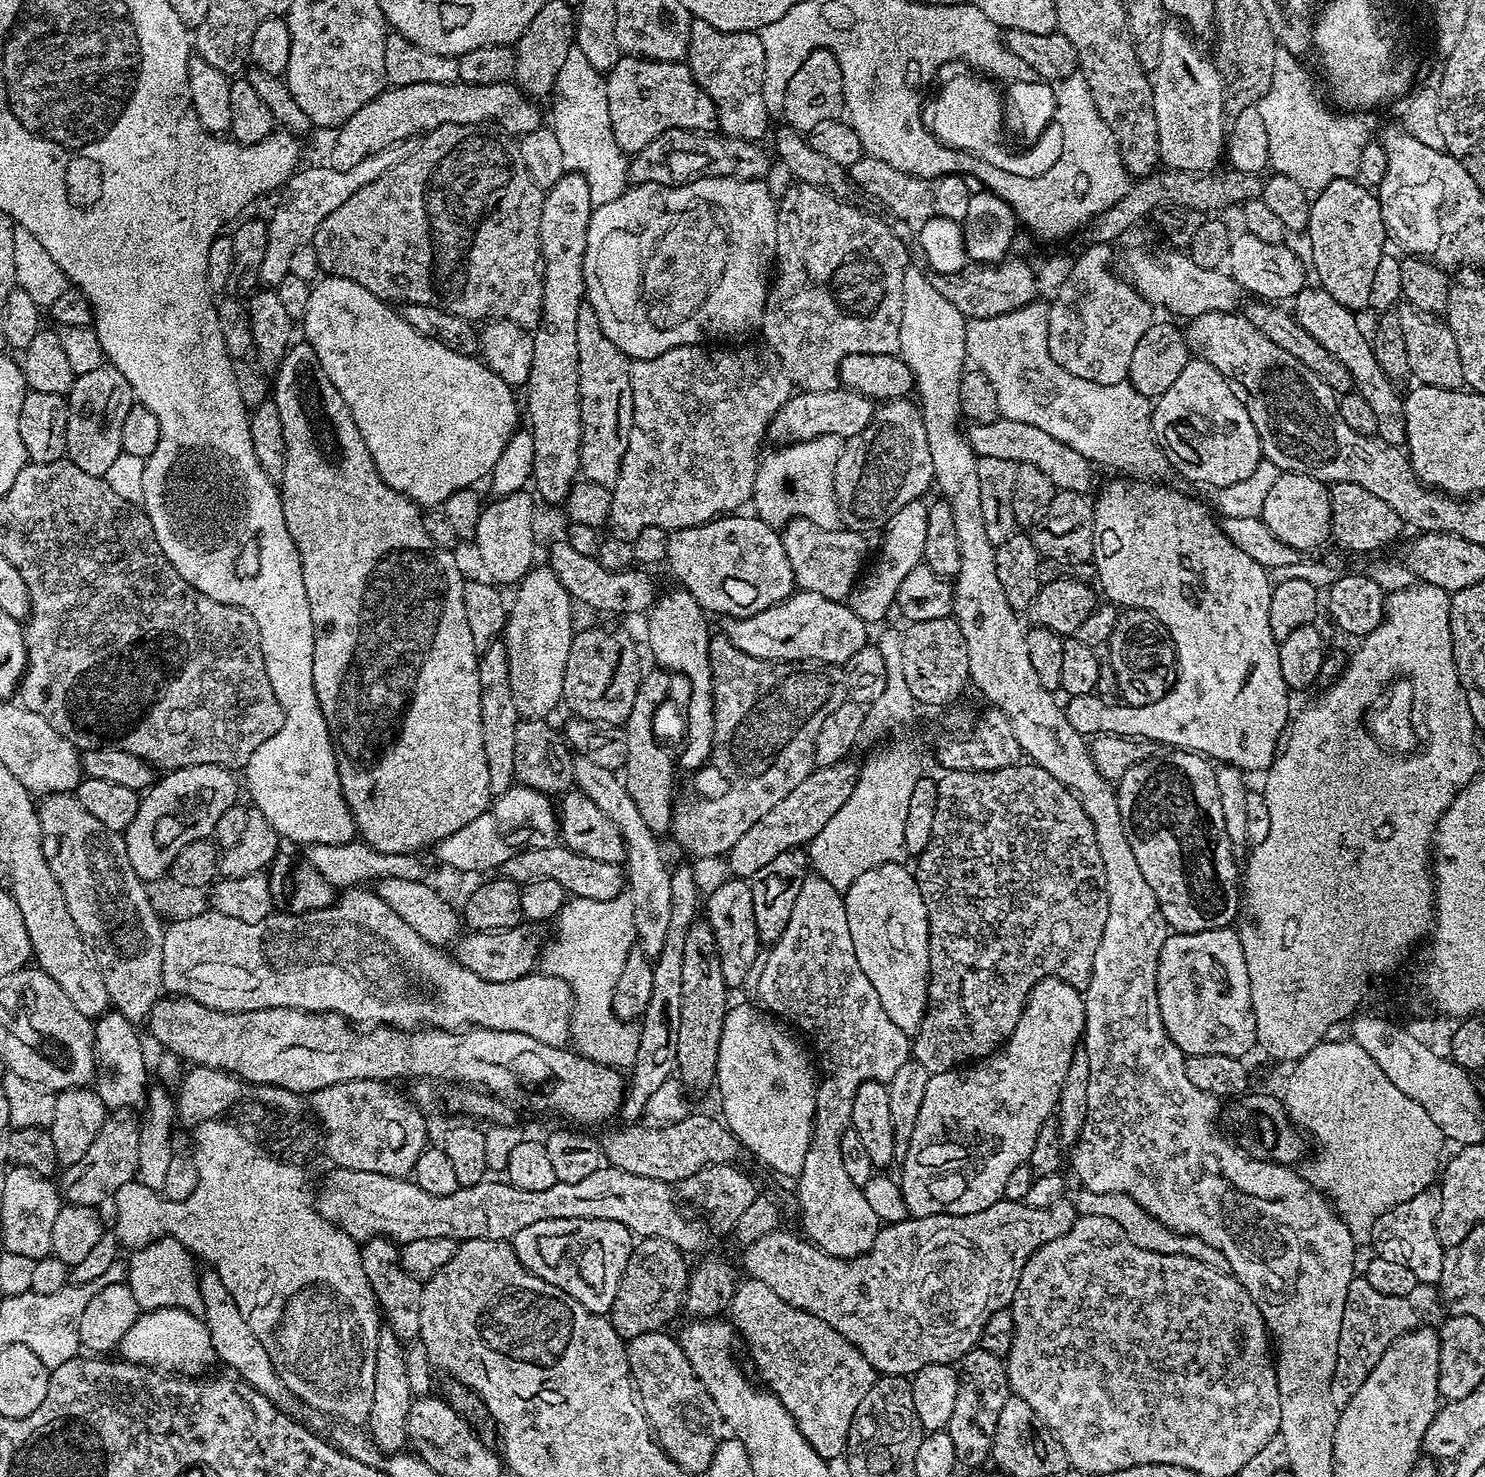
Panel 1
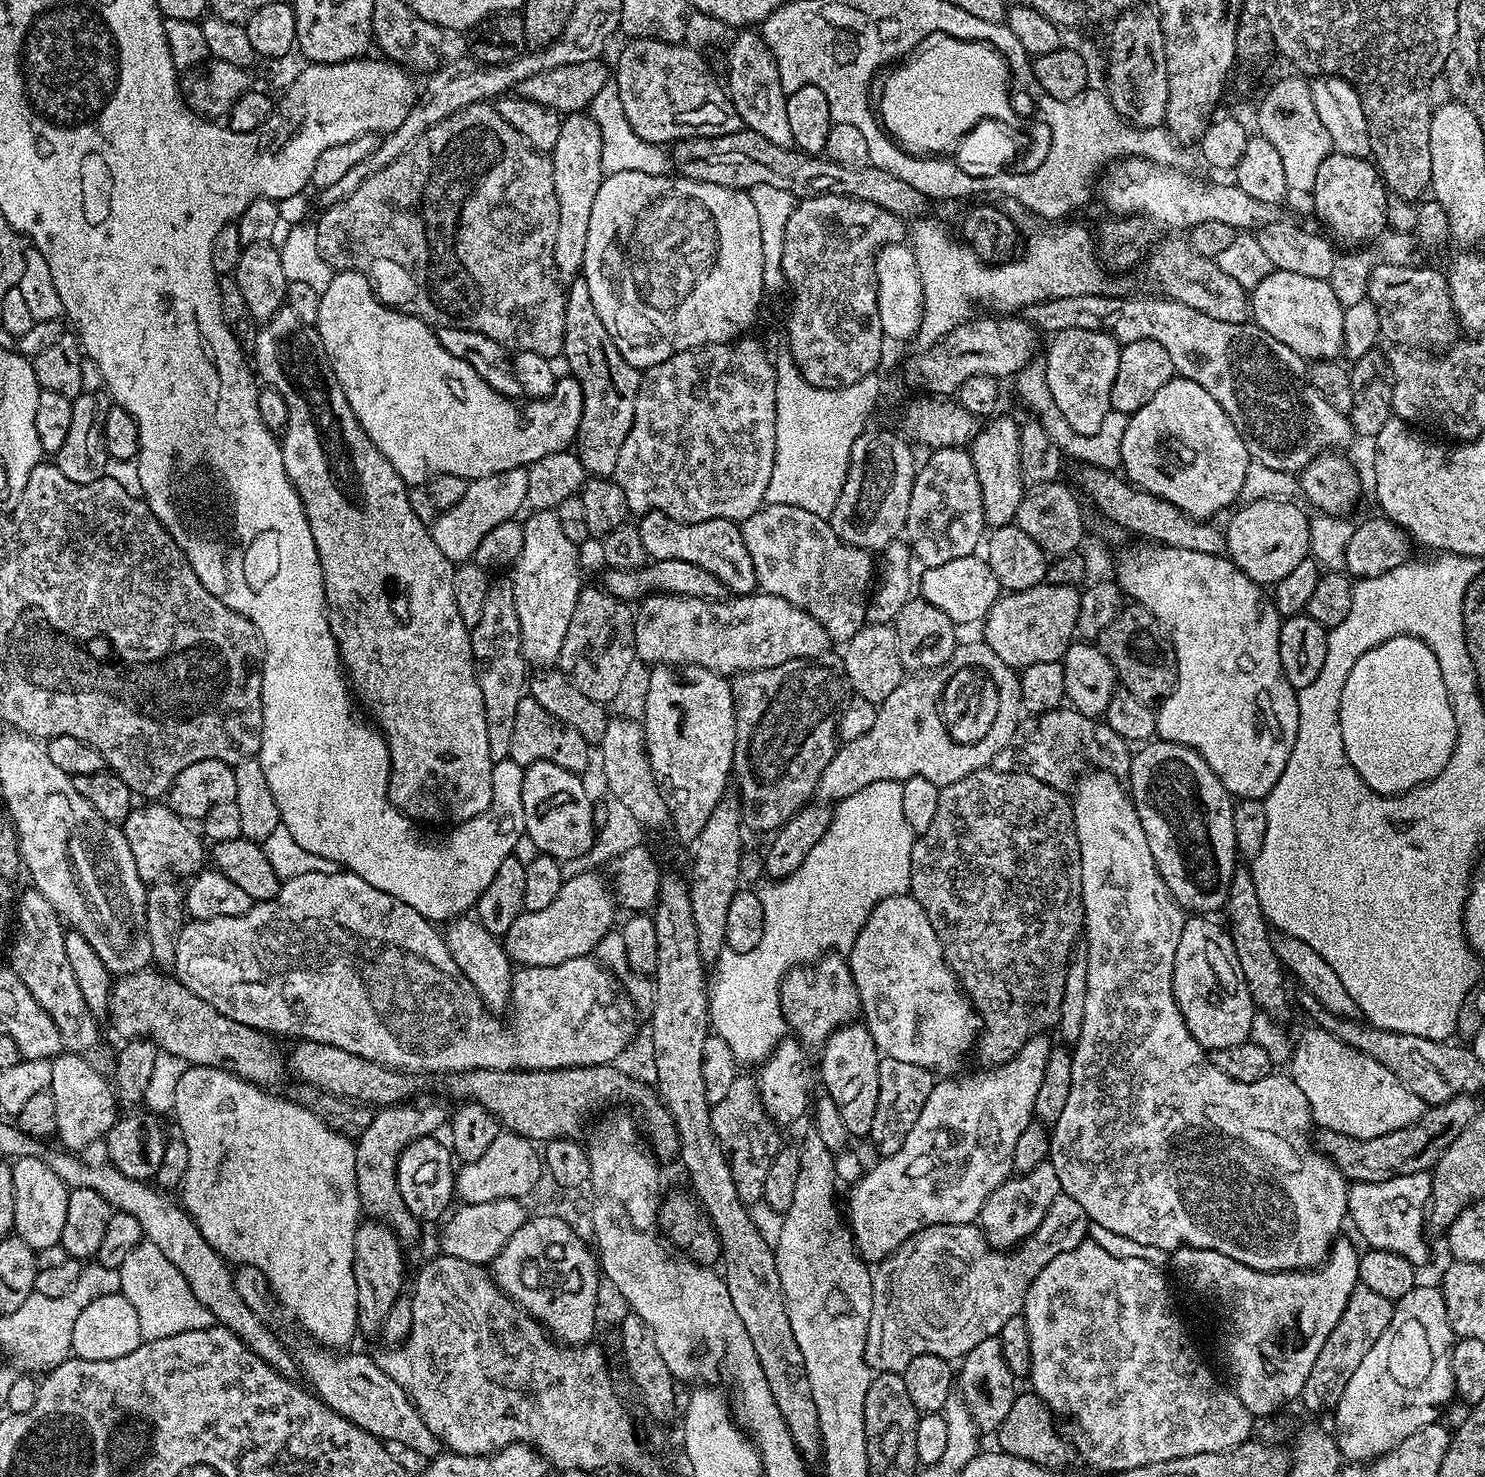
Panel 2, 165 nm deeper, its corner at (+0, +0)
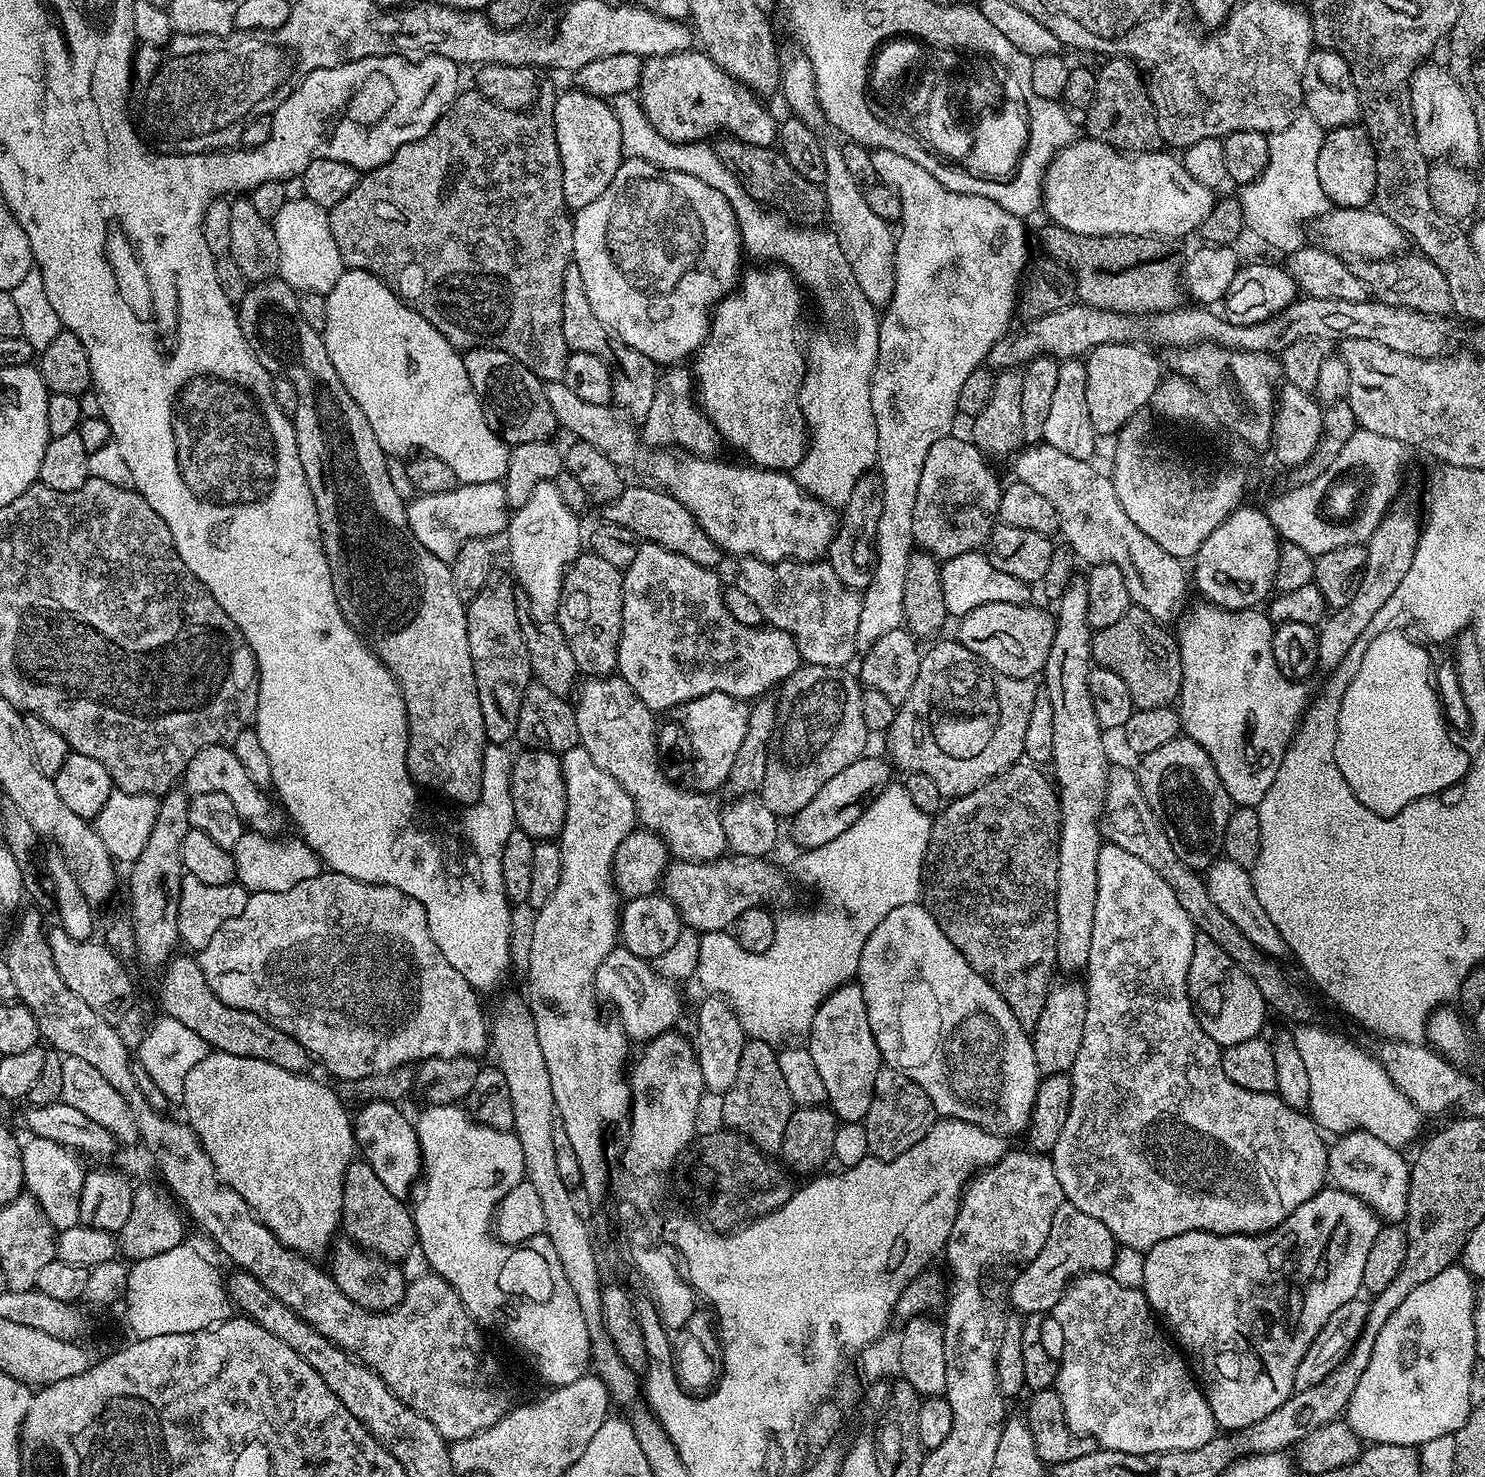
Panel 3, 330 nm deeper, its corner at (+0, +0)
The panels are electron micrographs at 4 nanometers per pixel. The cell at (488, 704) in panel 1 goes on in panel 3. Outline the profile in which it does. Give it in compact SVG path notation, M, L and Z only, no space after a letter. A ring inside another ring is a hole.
M493 570L489 572L482 591L466 604L466 638L470 638L478 706L482 706L484 739L488 744L507 745L508 739L511 741L515 737L522 698L526 694L526 686L534 680L530 658L526 654L526 642L518 626L517 603L518 588L513 577Z

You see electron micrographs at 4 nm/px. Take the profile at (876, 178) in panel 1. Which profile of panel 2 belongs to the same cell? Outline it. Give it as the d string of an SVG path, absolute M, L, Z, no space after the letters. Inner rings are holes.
M741 130L721 136L692 136L689 140L677 140L671 145L670 155L675 171L687 180L710 182L714 186L726 186L750 190L754 186L775 186L787 190L791 196L845 196L858 198L862 202L874 202L882 210L905 218L916 218L926 205L926 198L914 186L886 174L886 170L874 167L851 168L838 166L823 155L809 156L795 147L783 148L766 142L762 134ZM920 212L920 213L919 213ZM912 216L912 217L911 217Z

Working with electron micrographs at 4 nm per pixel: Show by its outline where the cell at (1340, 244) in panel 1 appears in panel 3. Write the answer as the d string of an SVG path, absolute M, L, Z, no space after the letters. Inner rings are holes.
M1359 123L1325 131L1322 150L1318 150L1318 182L1326 190L1326 198L1337 208L1368 208L1376 194L1376 151L1368 129Z

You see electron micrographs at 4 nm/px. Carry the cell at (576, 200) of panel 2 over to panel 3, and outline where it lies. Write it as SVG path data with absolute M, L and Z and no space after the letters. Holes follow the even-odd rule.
M569 86L560 97L552 100L552 121L558 138L558 154L562 162L562 194L569 209L579 210L590 206L590 202L594 202L594 198L599 198L606 191L606 186L614 182L614 174L618 174L620 165L625 159L622 150L622 129L618 127L618 118L609 101L575 86Z

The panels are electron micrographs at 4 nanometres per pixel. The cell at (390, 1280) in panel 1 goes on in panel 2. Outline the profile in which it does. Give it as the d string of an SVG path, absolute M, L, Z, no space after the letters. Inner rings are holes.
M420 1094L411 1102L390 1104L381 1107L375 1113L370 1126L354 1140L356 1146L356 1189L360 1199L360 1207L365 1217L379 1220L389 1230L395 1232L401 1245L410 1250L420 1240L421 1221L406 1210L406 1202L402 1202L402 1194L398 1190L396 1166L402 1150L423 1136L436 1136L447 1125L450 1119L450 1107L447 1099L439 1100L436 1096Z

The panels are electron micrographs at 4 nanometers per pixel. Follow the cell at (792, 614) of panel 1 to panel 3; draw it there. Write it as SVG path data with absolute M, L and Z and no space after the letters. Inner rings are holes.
M647 542L641 543L634 562L623 569L622 628L616 672L654 714L667 714L680 704L715 692L751 701L771 693L800 668L802 653L790 634L771 626L742 626L728 612L724 588L716 574L711 568L690 562L690 558L682 558L682 554L674 554L674 550Z

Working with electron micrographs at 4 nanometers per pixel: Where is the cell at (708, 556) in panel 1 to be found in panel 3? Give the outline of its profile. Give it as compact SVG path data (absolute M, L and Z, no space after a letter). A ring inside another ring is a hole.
M625 486L622 494L618 494L618 498L603 505L603 519L609 524L626 526L641 542L657 544L666 550L674 550L674 554L682 554L682 558L690 558L690 562L698 562L698 566L715 569L716 563L722 559L722 553L714 542L714 538L710 538L710 534L706 534L706 530L698 526L690 510L686 510L686 506L678 502L678 498L655 486L647 487Z

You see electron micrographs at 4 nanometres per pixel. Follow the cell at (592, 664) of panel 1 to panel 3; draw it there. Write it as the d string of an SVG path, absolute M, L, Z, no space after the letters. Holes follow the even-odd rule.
M591 550L578 557L564 575L560 604L554 609L554 619L562 626L566 646L570 646L576 667L585 677L599 678L616 672L622 628L623 585L621 569L610 566L610 562L598 558L598 554Z

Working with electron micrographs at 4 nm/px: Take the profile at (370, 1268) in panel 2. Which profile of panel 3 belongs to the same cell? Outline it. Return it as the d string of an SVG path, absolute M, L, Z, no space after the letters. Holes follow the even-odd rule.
M363 1158L353 1159L352 1164L344 1175L342 1186L342 1232L347 1239L352 1240L359 1248L367 1248L381 1256L383 1260L403 1262L410 1246L418 1243L416 1239L416 1223L412 1212L404 1205L401 1197L390 1194L378 1174L369 1166Z

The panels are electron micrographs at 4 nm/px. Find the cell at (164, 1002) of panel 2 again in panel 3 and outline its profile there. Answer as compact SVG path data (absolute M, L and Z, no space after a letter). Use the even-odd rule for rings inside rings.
M58 926L47 933L50 954L54 958L54 966L58 966L58 974L62 974L62 982L94 1010L106 1022L114 1025L121 1023L120 1019L132 1008L132 976L124 969L116 956L117 953L109 948L107 943L96 944L95 939L79 940L70 938Z

